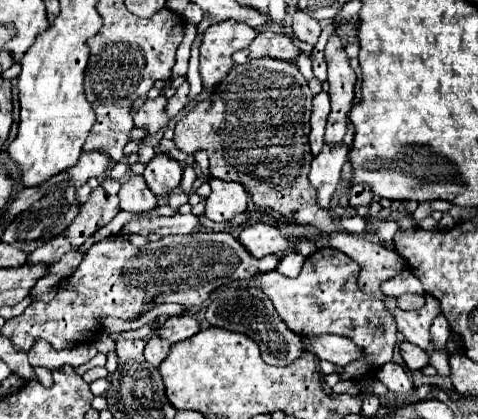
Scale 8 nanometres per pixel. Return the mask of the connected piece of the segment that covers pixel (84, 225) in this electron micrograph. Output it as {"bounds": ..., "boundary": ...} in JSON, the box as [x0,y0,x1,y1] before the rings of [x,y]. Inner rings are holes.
{"bounds":[64,187,118,247],"boundary":[[[96,187],[92,189],[90,199],[82,205],[82,211],[74,219],[74,223],[64,231],[64,237],[72,247],[80,247],[92,233],[108,225],[118,211],[118,197],[108,195],[102,187]]]}

